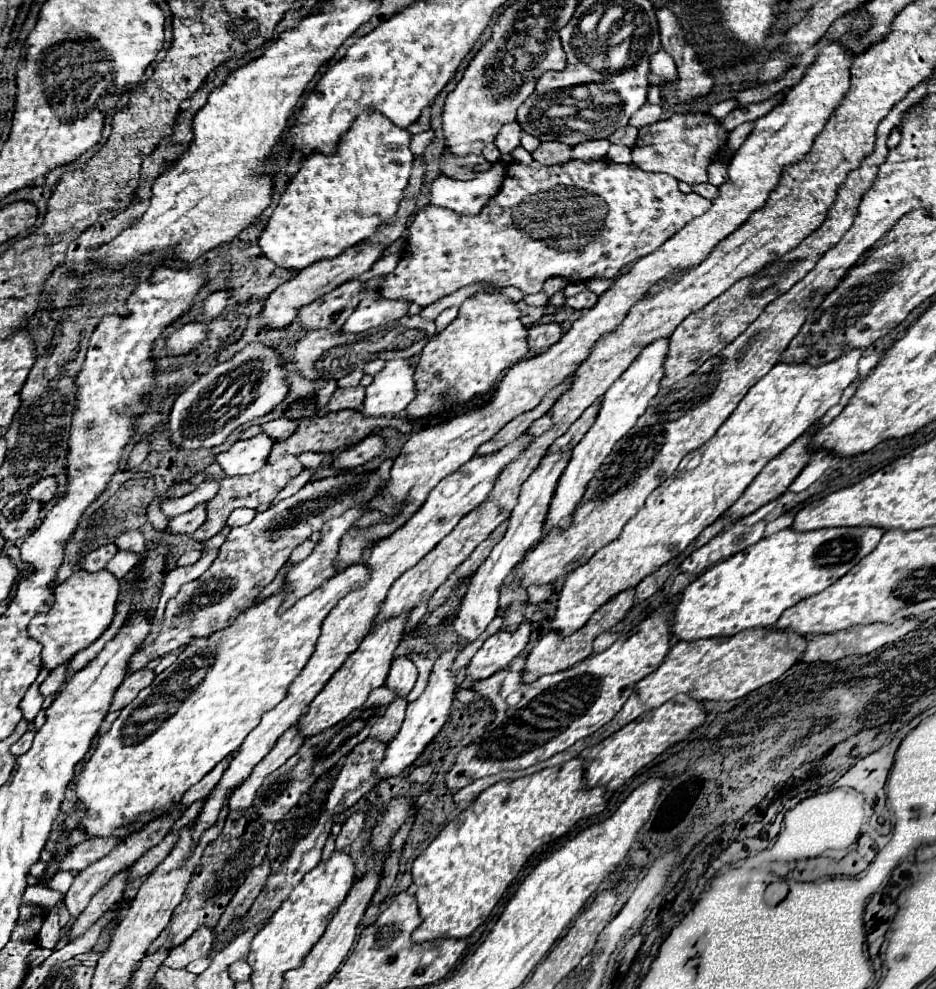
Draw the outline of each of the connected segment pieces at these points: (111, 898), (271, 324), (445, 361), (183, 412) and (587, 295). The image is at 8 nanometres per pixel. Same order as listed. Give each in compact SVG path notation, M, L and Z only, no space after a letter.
M119 872L111 878L111 882L107 882L89 902L89 906L79 914L79 918L71 924L67 936L69 942L75 936L81 936L87 928L91 928L91 924L95 924L95 920L99 920L111 906L115 906L121 898L123 898L123 890L125 890L125 878L127 872Z
M361 246L361 248L349 248L345 252L341 252L335 258L327 258L321 260L313 266L303 268L303 272L297 272L297 276L293 276L291 280L283 282L281 286L277 286L265 300L265 306L259 314L261 320L267 320L267 330L283 330L287 328L293 318L297 316L299 308L305 304L311 304L315 298L331 292L335 286L351 280L351 278L359 278L363 272L367 272L379 258L381 258L381 246Z
M479 292L471 300L465 300L459 308L457 318L439 334L429 340L421 352L419 368L415 370L417 396L407 406L407 418L449 418L459 410L459 398L463 404L473 398L487 396L497 378L529 352L527 328L519 322L517 306L501 294Z
M249 344L231 360L211 368L175 400L169 414L171 440L179 448L209 448L221 444L231 430L271 412L287 396L287 372L267 344Z
M585 290L585 292L577 294L577 296L567 298L567 306L571 306L573 310L585 310L585 308L591 308L591 306L595 306L595 302L597 302L597 296L595 296L591 290Z

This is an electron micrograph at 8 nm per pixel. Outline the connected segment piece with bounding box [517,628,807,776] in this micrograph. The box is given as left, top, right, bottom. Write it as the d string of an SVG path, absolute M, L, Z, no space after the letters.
M775 628L743 630L729 638L677 642L665 656L663 664L655 672L651 672L649 676L645 676L643 680L639 680L635 684L633 694L629 696L629 700L623 704L623 708L615 714L615 718L609 724L605 724L599 732L595 732L583 740L577 740L565 752L555 754L549 760L529 766L527 770L521 770L517 774L527 776L527 774L539 772L543 768L563 764L563 762L575 758L583 748L599 744L601 740L605 740L607 736L611 736L625 724L637 720L647 710L653 710L653 708L665 704L667 700L671 700L673 696L677 696L681 692L687 692L693 700L701 700L701 702L703 700L737 700L737 698L761 688L763 684L777 680L785 670L789 670L797 662L799 654L805 650L805 644L807 642L803 636L799 636L795 632L777 632Z

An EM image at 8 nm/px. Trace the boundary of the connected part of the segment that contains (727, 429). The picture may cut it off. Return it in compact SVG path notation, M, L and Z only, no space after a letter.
M843 348L839 358L821 366L777 362L771 372L745 394L715 436L687 454L675 474L655 488L639 516L625 524L621 536L605 544L585 564L567 574L551 628L559 630L563 636L573 634L601 604L621 590L637 586L647 574L683 552L705 526L713 524L729 510L769 460L839 402L843 390L857 380L857 362L861 354L859 348L851 348L849 352Z

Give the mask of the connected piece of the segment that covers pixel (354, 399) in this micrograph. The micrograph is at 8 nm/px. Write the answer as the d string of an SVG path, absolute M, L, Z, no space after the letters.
M355 386L355 388L337 388L327 404L327 408L331 412L337 412L337 410L345 410L345 408L351 408L351 410L361 410L361 404L363 404L363 398L365 398L365 388L363 386Z

